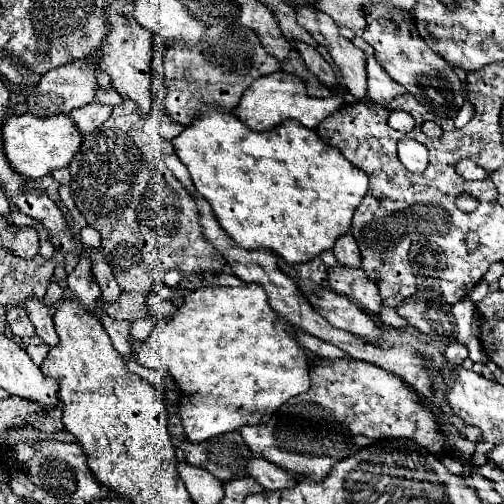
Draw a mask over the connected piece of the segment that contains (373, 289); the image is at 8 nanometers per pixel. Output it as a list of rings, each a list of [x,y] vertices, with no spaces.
[[[339,264],[329,268],[329,290],[357,300],[361,308],[369,314],[379,314],[381,310],[379,286],[375,280],[367,278],[361,268],[349,268]]]

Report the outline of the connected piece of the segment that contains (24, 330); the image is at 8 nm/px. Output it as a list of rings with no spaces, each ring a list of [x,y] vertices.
[[[9,306],[7,308],[7,322],[9,322],[13,334],[17,334],[21,338],[31,338],[35,334],[35,326],[27,318],[25,310],[19,308],[19,306]]]

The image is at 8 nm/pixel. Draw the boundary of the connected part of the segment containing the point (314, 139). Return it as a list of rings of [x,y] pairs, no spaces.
[[[211,104],[211,110],[199,110],[199,118],[173,138],[173,148],[189,170],[197,192],[211,204],[221,228],[239,246],[275,250],[289,264],[301,264],[323,250],[331,250],[335,240],[349,232],[353,212],[369,190],[369,178],[363,170],[297,120],[285,120],[273,130],[255,132],[233,112],[215,110]]]

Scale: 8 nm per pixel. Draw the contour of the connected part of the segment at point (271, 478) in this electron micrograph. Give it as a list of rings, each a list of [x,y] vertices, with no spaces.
[[[253,456],[249,458],[247,462],[247,476],[251,476],[255,482],[259,482],[263,488],[267,490],[281,490],[281,488],[289,488],[293,486],[295,478],[293,474],[285,472],[283,468],[259,458],[259,456]]]

